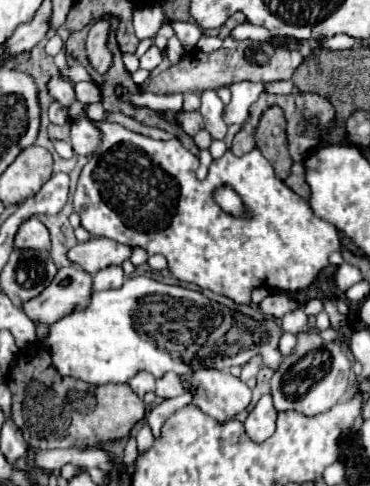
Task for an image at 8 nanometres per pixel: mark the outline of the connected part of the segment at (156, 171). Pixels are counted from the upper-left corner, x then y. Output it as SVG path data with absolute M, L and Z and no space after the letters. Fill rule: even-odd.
M107 120L93 124L101 132L101 144L89 156L73 194L75 212L81 216L81 226L91 232L91 236L105 236L133 248L141 246L149 254L163 254L169 260L169 270L175 278L229 296L237 304L249 304L253 288L263 286L269 276L273 276L275 290L305 290L317 280L319 272L329 266L331 252L339 250L339 230L317 218L301 196L275 176L273 166L257 148L243 156L235 156L227 150L219 160L211 162L207 178L197 180L195 172L199 168L199 158L185 150L177 138L153 140ZM221 184L229 184L237 190L253 212L251 218L233 218L215 204L213 190Z

